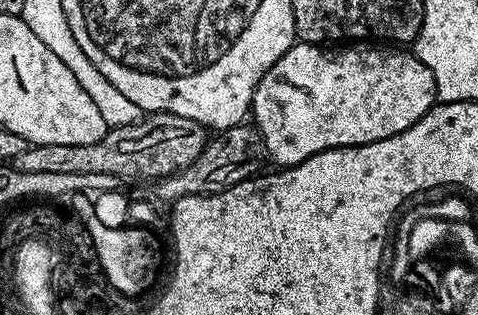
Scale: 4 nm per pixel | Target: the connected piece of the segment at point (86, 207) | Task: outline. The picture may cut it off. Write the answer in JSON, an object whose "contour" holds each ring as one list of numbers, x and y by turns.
{"contour":[[78,189,74,197,74,207,78,214,79,224,95,241,99,255,105,264,105,271,110,279,114,280,117,287,130,294,137,294,147,288,153,280,157,258,164,254,161,240,150,231,142,228,142,225,115,225,113,228,103,226,100,217,95,216,92,209,93,200,85,190]]}

